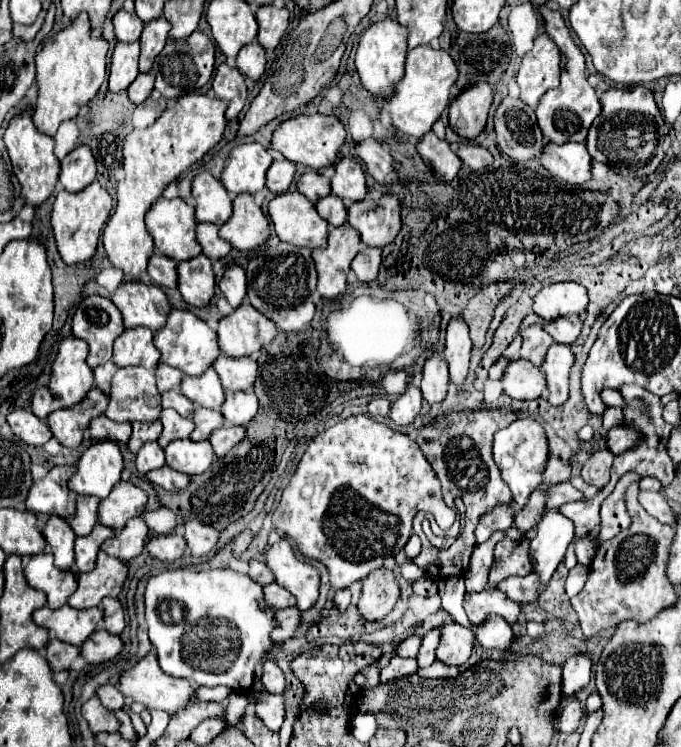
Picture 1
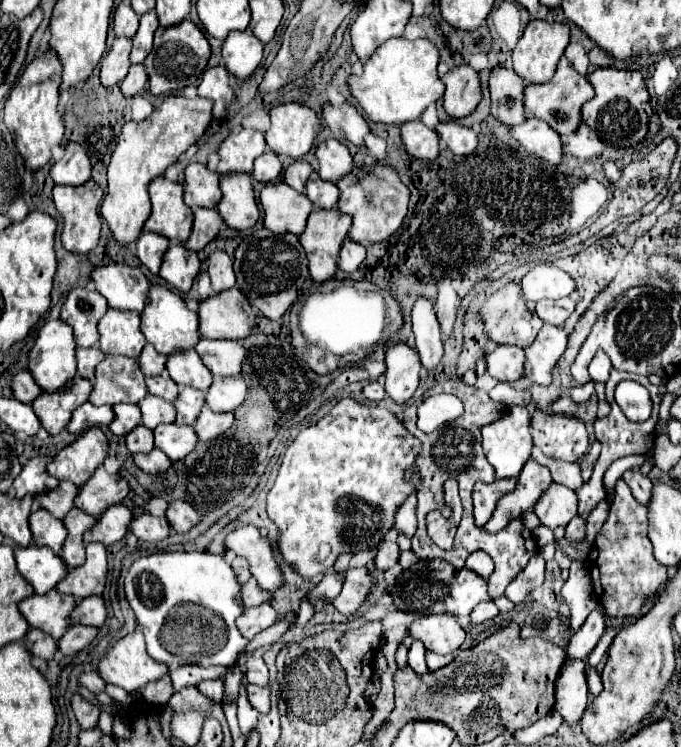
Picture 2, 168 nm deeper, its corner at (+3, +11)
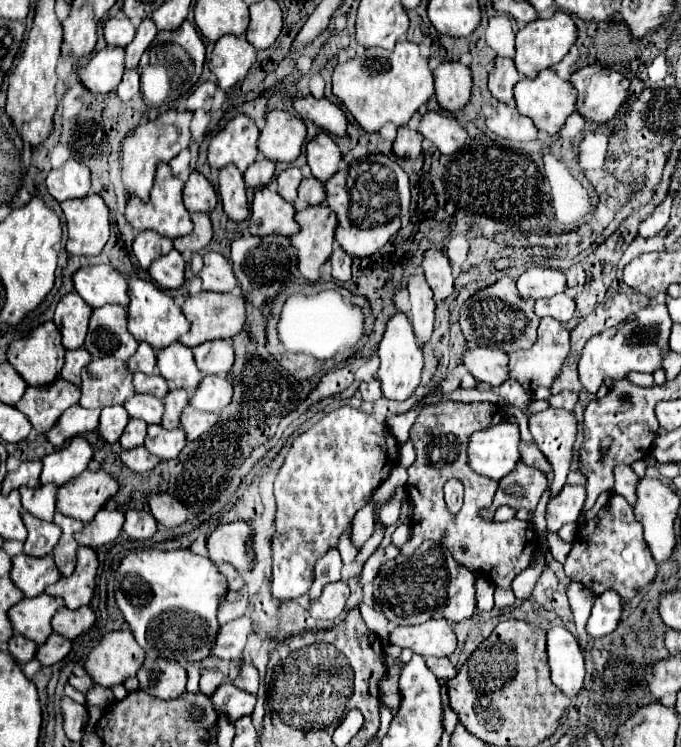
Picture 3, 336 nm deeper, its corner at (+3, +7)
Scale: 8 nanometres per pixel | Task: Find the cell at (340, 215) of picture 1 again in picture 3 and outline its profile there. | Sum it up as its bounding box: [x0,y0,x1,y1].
[299,178,325,206]

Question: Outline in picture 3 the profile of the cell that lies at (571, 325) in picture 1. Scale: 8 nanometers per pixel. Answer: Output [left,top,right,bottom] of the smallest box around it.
[535,294,575,324]

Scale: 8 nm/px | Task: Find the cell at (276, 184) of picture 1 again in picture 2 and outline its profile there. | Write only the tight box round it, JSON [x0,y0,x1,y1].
[251,150,281,182]

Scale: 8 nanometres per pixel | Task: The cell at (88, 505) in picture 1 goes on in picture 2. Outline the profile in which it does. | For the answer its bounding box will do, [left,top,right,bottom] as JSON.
[35,480,77,520]

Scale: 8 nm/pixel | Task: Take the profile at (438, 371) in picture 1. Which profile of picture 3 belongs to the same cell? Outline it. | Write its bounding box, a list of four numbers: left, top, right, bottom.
[407,276,435,346]

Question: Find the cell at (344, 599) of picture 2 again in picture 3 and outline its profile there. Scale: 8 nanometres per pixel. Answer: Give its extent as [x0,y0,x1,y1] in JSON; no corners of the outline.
[309,580,349,622]

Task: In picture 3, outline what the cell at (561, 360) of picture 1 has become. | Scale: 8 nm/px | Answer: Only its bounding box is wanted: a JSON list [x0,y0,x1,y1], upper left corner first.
[509,318,569,392]

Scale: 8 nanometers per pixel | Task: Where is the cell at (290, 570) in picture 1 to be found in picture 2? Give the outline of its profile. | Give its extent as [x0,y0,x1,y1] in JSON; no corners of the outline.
[225,524,283,592]

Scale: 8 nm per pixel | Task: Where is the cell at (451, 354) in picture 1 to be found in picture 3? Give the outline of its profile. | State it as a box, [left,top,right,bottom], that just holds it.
[423,250,453,302]

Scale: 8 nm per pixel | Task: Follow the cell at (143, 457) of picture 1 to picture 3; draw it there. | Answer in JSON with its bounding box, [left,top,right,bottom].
[119,418,147,450]

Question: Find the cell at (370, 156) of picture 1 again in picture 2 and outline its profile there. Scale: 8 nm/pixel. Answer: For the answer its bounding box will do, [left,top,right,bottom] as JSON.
[321,104,369,148]

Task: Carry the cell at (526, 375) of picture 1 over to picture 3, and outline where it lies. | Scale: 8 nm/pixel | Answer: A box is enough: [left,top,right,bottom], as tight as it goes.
[463,348,509,386]

